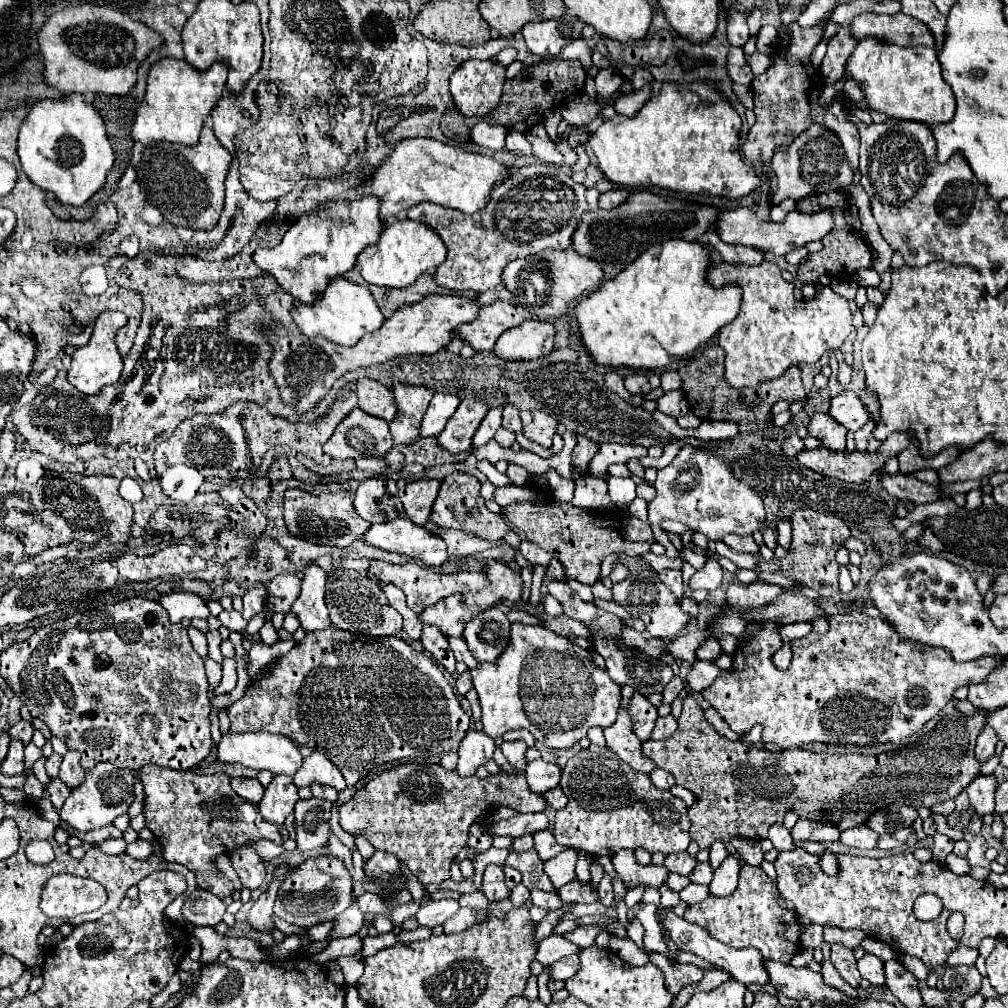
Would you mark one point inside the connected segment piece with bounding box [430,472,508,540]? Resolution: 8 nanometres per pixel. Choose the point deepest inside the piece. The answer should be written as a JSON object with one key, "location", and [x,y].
{"location":[459,505]}

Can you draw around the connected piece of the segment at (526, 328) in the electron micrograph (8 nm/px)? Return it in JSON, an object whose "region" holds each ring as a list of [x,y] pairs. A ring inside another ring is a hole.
{"region":[[[526,320],[516,328],[506,330],[494,346],[494,354],[504,360],[542,358],[554,348],[556,328],[552,322]]]}

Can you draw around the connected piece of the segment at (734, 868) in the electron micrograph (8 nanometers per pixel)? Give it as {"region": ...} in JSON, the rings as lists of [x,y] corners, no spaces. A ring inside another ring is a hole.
{"region":[[[730,854],[716,870],[714,880],[710,882],[710,894],[712,896],[730,896],[736,890],[738,884],[738,872],[740,872],[740,860]]]}

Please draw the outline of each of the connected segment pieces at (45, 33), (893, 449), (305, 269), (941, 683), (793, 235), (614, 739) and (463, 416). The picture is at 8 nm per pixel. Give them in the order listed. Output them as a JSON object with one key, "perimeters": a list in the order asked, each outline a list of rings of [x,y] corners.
{"perimeters":[[[[80,4],[80,6],[66,6],[62,12],[50,16],[44,26],[38,30],[40,54],[44,58],[42,78],[48,86],[60,92],[102,92],[124,96],[136,84],[136,70],[138,64],[154,50],[162,38],[150,30],[140,20],[132,20],[128,14],[114,10],[110,6],[96,6],[96,4]]],[[[896,432],[896,434],[890,434],[890,436],[882,442],[882,446],[880,446],[876,452],[866,452],[866,450],[864,450],[864,452],[858,452],[858,450],[852,450],[852,452],[848,452],[848,450],[830,452],[830,448],[822,448],[822,446],[820,446],[820,448],[814,448],[814,450],[804,450],[804,452],[798,456],[798,460],[800,460],[806,468],[810,468],[810,470],[814,470],[814,472],[820,472],[820,474],[824,474],[824,476],[832,476],[832,478],[838,478],[838,480],[844,480],[844,482],[856,482],[856,484],[860,484],[860,482],[868,480],[874,472],[878,472],[888,458],[898,456],[904,448],[908,448],[910,442],[912,442],[912,436],[910,436],[910,434]]],[[[370,194],[320,202],[290,226],[278,246],[258,248],[254,252],[254,262],[264,272],[272,274],[294,300],[310,304],[314,294],[320,294],[330,278],[342,276],[346,270],[354,268],[354,262],[364,246],[378,242],[378,236],[384,230],[384,222],[378,212],[380,200]]],[[[858,610],[828,616],[828,624],[830,628],[826,634],[810,632],[804,638],[792,640],[792,662],[786,670],[780,670],[772,662],[782,646],[778,626],[774,622],[762,622],[758,636],[740,644],[732,668],[706,688],[702,696],[718,710],[734,732],[742,734],[750,730],[752,724],[762,724],[762,742],[772,742],[778,748],[796,748],[808,742],[858,746],[884,744],[900,742],[918,732],[948,704],[948,700],[952,700],[956,688],[980,684],[992,668],[1004,660],[1000,656],[982,656],[972,662],[954,662],[944,648],[926,648],[912,640],[902,640],[886,620],[870,618]]],[[[738,208],[738,210],[726,210],[716,222],[716,232],[724,242],[746,244],[746,246],[752,246],[752,248],[758,248],[762,252],[770,252],[776,256],[786,256],[794,248],[806,246],[808,242],[814,242],[814,240],[822,240],[828,232],[832,232],[832,228],[834,228],[832,208],[822,208],[810,214],[802,210],[792,210],[784,218],[784,222],[766,222],[766,220],[760,220],[754,210]]],[[[622,686],[622,702],[618,718],[614,726],[604,728],[604,738],[606,744],[618,754],[618,758],[622,758],[630,768],[648,774],[656,768],[656,764],[646,758],[646,754],[642,752],[642,742],[638,740],[638,736],[634,736],[634,724],[630,724],[630,714],[628,714],[632,694],[634,688]]],[[[466,398],[460,402],[454,416],[448,420],[446,428],[440,432],[438,442],[450,452],[470,450],[470,440],[488,412],[488,402],[480,398]]]]}

